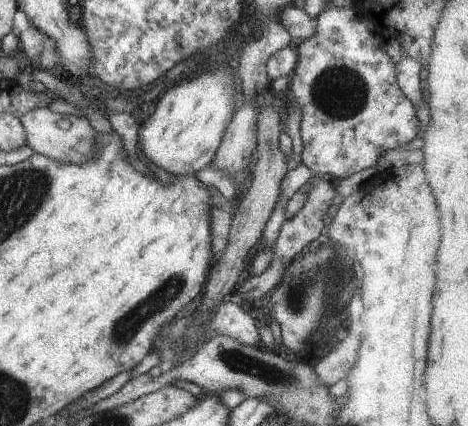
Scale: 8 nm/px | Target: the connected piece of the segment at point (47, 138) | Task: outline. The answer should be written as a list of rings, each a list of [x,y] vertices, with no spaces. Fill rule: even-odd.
[[[36,106],[19,118],[26,132],[27,145],[34,152],[62,162],[62,164],[86,164],[96,152],[96,131],[87,118],[74,114],[54,113],[46,106]]]

